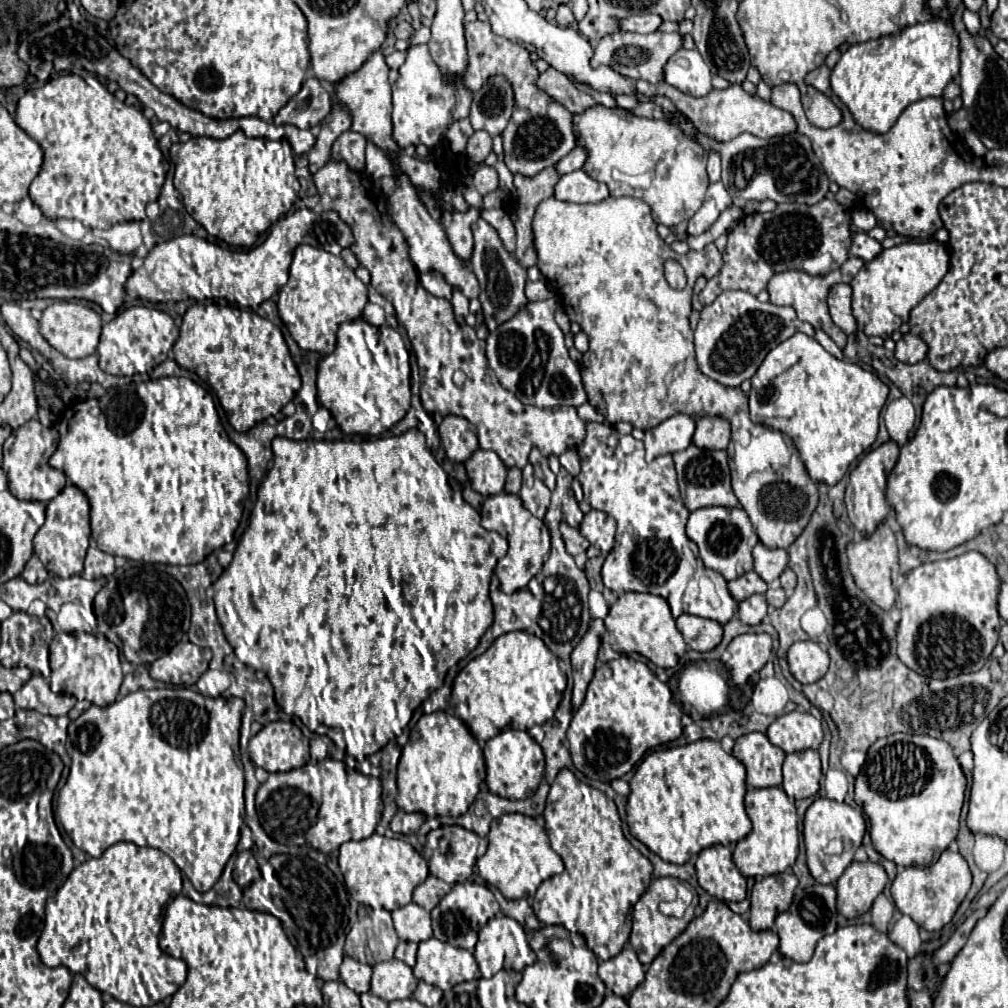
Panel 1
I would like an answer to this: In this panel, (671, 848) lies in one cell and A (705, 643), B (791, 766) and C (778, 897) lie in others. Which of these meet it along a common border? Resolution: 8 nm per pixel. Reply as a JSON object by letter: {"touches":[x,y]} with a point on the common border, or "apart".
{"A":"apart","B":"apart","C":"apart"}

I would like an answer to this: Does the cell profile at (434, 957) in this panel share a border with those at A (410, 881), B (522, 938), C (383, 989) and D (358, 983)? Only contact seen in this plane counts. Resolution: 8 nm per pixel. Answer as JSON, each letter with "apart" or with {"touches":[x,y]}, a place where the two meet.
{"A":"apart","B":{"touches":[477,963]},"C":{"touches":[414,975]},"D":"apart"}

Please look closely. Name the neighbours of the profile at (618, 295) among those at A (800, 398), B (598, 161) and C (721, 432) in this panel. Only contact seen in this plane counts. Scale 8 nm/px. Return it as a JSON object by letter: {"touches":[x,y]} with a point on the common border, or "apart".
{"A":{"touches":[748,407]},"B":{"touches":[642,200]},"C":{"touches":[718,416]}}

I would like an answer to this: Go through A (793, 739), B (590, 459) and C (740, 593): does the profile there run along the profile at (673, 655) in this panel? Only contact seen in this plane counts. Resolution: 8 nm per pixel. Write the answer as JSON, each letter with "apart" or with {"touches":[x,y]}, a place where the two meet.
{"A":"apart","B":{"touches":[653,594]},"C":"apart"}

